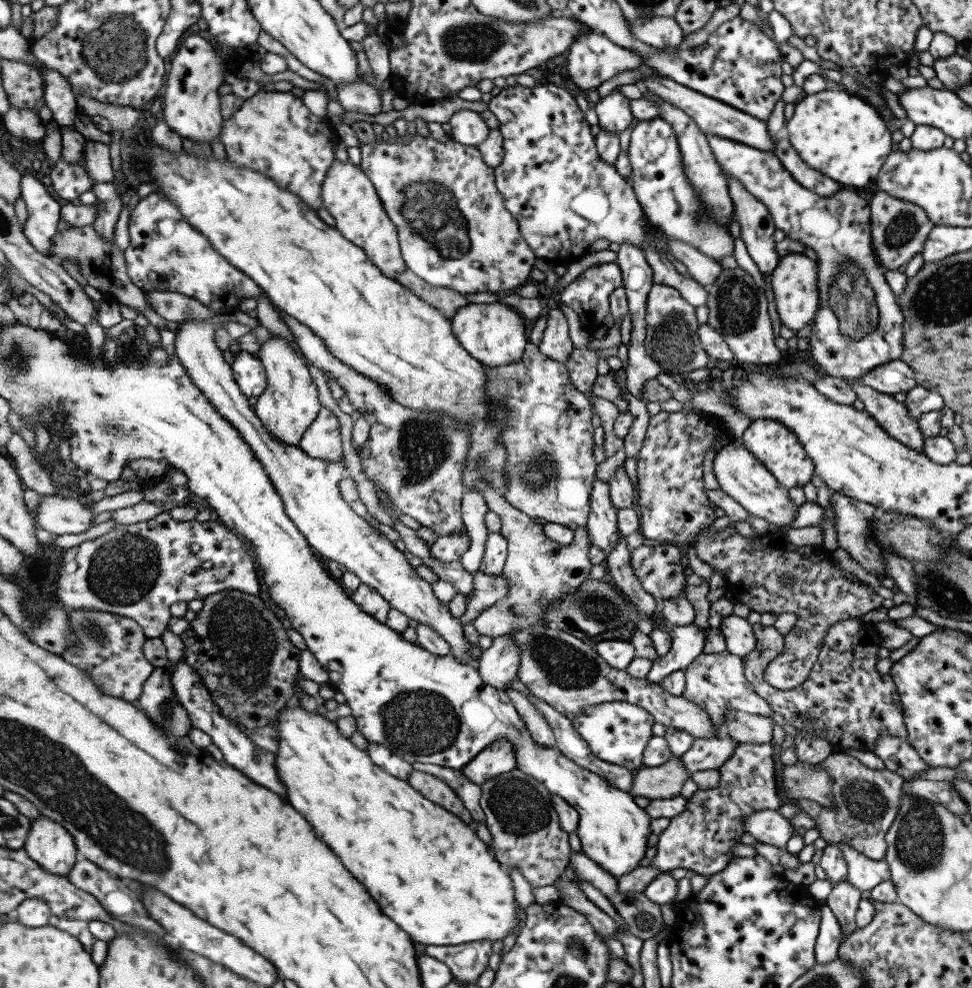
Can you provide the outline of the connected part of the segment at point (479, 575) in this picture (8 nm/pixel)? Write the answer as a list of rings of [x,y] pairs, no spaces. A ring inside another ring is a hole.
[[[481,571],[472,573],[472,590],[465,596],[465,612],[458,618],[462,624],[472,621],[482,610],[495,604],[507,594],[507,581],[502,574],[493,576]]]

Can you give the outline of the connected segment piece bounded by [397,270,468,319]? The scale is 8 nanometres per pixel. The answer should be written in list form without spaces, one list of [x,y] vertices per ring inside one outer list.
[[[407,270],[399,275],[397,280],[417,294],[418,298],[422,298],[433,306],[438,307],[439,310],[442,310],[442,313],[447,315],[448,319],[457,312],[459,307],[465,306],[468,303],[462,294],[423,281],[423,278],[420,278],[411,270]]]

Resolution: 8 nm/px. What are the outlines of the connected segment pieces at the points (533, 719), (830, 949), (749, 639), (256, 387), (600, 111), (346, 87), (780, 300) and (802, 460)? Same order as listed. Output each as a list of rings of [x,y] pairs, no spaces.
[[[511,687],[507,689],[507,694],[510,695],[511,704],[513,704],[515,711],[521,717],[524,726],[531,738],[534,739],[541,747],[554,747],[554,736],[549,723],[545,720],[545,717],[541,715],[541,712],[533,708],[533,705],[529,703],[527,696],[521,692],[512,690]]]
[[[826,904],[820,905],[818,933],[814,942],[815,964],[829,964],[838,956],[841,928]]]
[[[731,613],[723,617],[718,629],[723,634],[725,651],[738,657],[745,656],[754,649],[754,637],[751,625],[744,618]]]
[[[240,351],[235,356],[232,366],[243,394],[258,399],[268,389],[269,378],[261,358]]]
[[[617,89],[599,99],[594,106],[594,111],[600,130],[619,134],[621,130],[625,130],[631,124],[633,118],[629,110],[628,100],[617,92]]]
[[[365,81],[344,82],[337,84],[338,101],[345,110],[377,116],[383,114],[383,100],[379,90]]]
[[[788,253],[778,259],[771,277],[771,289],[773,293],[776,312],[781,326],[794,332],[802,329],[814,318],[818,307],[817,290],[817,266],[812,256],[799,253]]]
[[[768,418],[752,420],[738,442],[766,467],[783,489],[801,488],[810,482],[814,472],[812,460],[807,456],[796,436],[780,422]]]

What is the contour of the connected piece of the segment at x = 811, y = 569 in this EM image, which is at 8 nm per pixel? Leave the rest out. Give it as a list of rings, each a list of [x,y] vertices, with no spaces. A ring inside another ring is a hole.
[[[708,526],[700,530],[687,546],[693,546],[697,558],[705,564],[725,572],[727,583],[737,591],[739,602],[746,604],[751,611],[796,614],[795,624],[784,635],[781,652],[763,669],[765,682],[776,690],[790,690],[805,681],[822,647],[823,637],[834,622],[861,617],[869,610],[887,604],[873,588],[860,580],[847,579],[844,572],[833,567],[832,557],[825,547],[791,544],[783,531],[743,537],[736,527],[725,527],[712,533]]]

